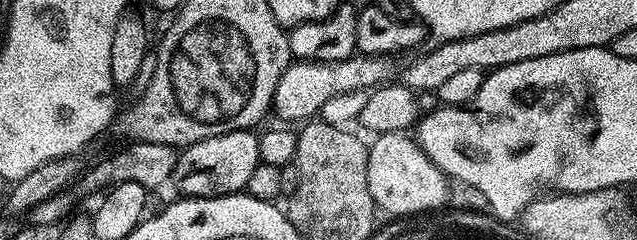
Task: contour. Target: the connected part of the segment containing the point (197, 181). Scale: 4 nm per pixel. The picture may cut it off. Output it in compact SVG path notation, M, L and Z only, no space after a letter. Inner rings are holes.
M256 131L228 132L215 138L203 139L189 145L178 155L177 172L185 175L181 182L182 193L186 197L231 196L240 193L259 163L262 161Z

